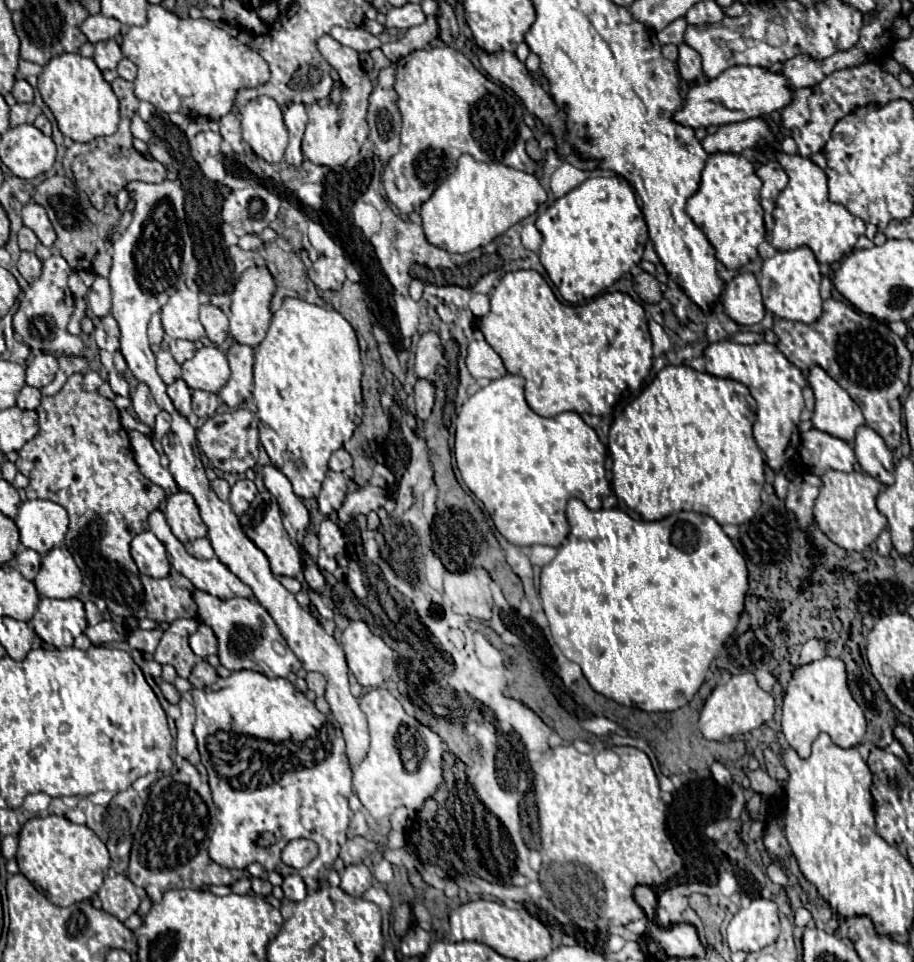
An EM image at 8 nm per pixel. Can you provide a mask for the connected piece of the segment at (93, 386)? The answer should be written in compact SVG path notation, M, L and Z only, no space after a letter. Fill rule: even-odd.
M87 372L85 378L83 378L83 388L87 392L95 392L101 384L103 384L103 380L101 380L101 376L97 372Z

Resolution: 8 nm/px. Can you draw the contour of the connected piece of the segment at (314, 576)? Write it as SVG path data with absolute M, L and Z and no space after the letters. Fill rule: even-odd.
M305 556L305 578L307 578L307 582L309 582L309 586L311 586L313 590L321 592L321 590L325 588L325 578L323 578L321 570L319 570L315 564L311 564L311 562L307 560L307 556Z

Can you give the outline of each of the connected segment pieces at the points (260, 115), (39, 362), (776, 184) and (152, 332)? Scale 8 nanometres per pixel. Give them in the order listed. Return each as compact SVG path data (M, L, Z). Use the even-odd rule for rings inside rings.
M269 96L251 100L241 112L245 142L267 162L281 162L287 148L287 128L279 104Z
M42 353L27 364L27 384L33 388L43 388L55 378L58 362L49 353Z
M769 158L767 164L759 164L757 176L763 180L761 206L765 210L765 230L769 234L773 230L773 216L771 216L771 212L773 212L773 206L775 206L775 198L785 188L787 174L783 172L783 168L779 168L779 164L773 158Z
M153 314L151 322L149 322L149 342L151 342L151 348L153 352L159 352L161 348L161 342L163 342L163 326L161 326L161 320L159 320L159 314Z

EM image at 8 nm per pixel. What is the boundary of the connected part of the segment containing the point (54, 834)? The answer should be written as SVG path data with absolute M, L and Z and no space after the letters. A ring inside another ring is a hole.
M35 816L27 820L19 832L15 858L19 872L55 906L71 906L91 898L101 888L103 874L109 868L109 852L95 832L69 822L65 816Z

